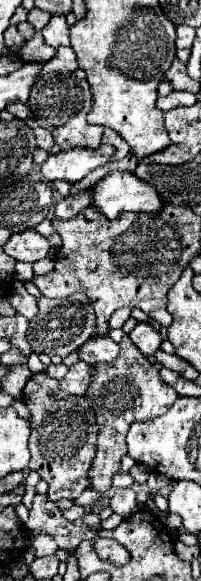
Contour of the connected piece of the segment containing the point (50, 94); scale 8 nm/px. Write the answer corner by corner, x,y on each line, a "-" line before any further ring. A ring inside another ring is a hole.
51,73
41,77
33,89
31,89
31,97
29,97
29,107
31,113
35,117
35,121
49,129
55,143
67,151
67,149
75,149
75,147
85,147
85,149
97,149
101,145
101,135
103,135
103,127
101,125
89,125
87,123
87,113
93,107
93,95
89,89
89,83
85,79
75,77
73,73

